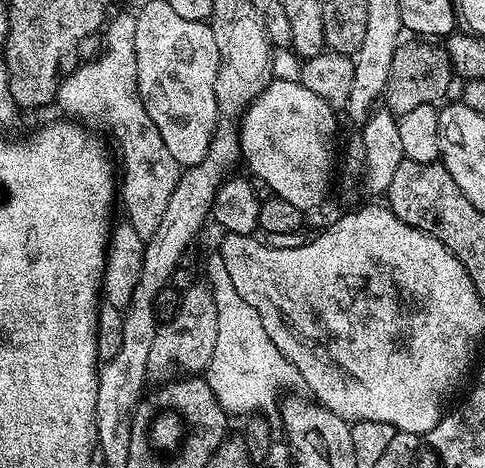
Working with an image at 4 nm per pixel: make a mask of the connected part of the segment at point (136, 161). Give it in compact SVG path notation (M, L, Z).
M117 16L108 25L109 33L103 40L103 51L86 59L66 76L57 91L56 103L66 112L66 117L85 126L94 126L102 120L109 127L117 143L119 160L119 200L129 211L128 221L145 241L155 234L161 218L175 190L183 165L175 162L167 142L159 132L151 114L147 112L145 99L141 97L137 81L137 55L135 54L135 28L137 16Z

